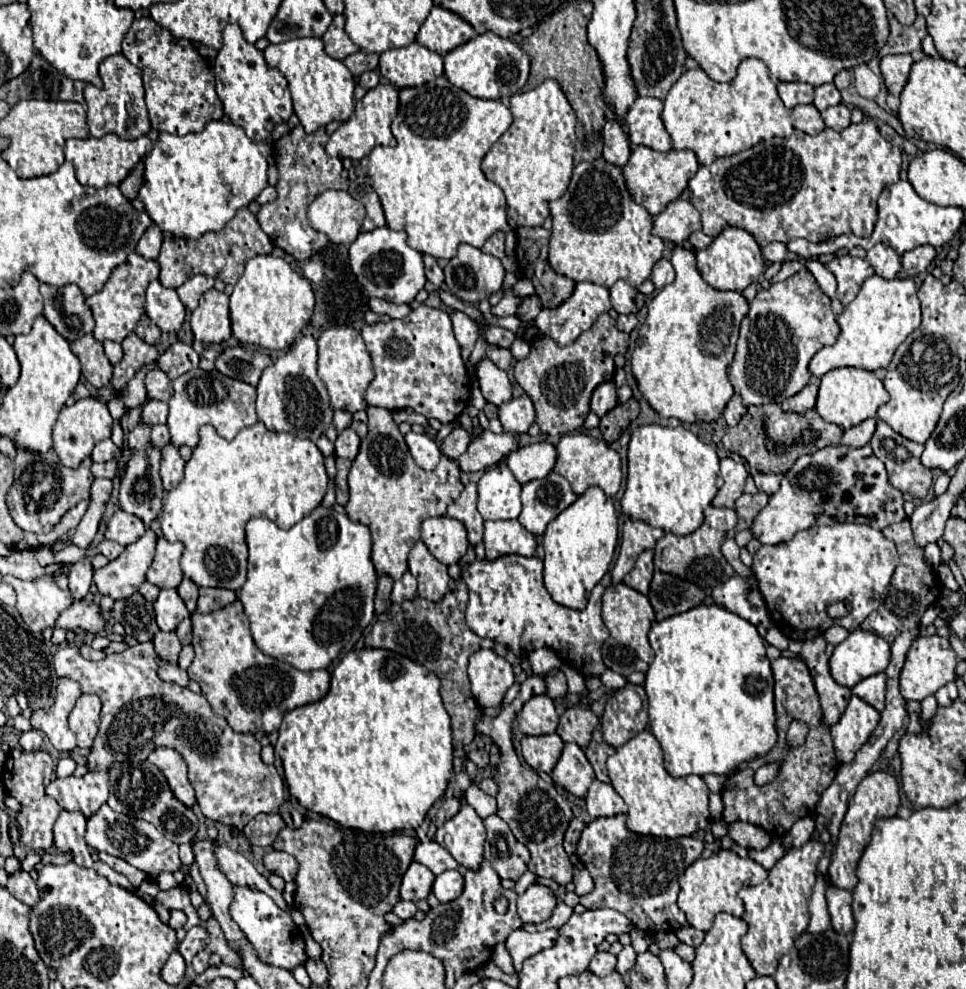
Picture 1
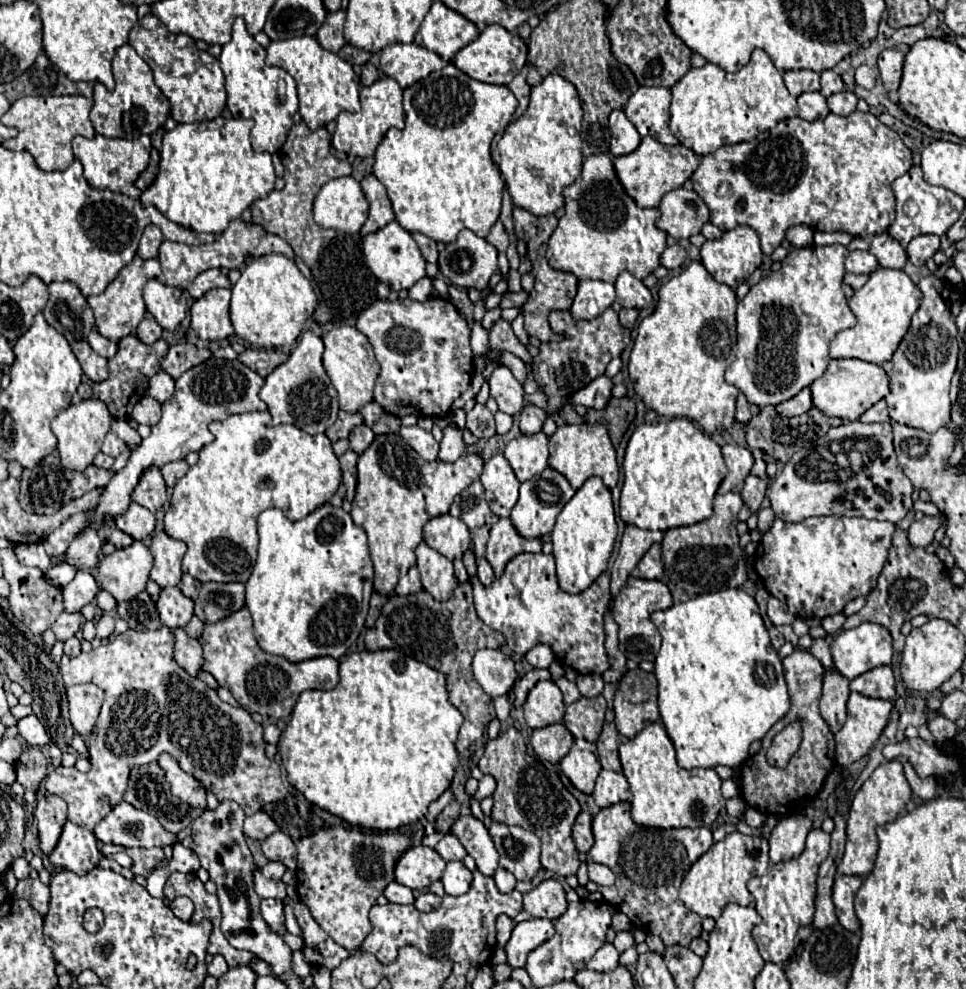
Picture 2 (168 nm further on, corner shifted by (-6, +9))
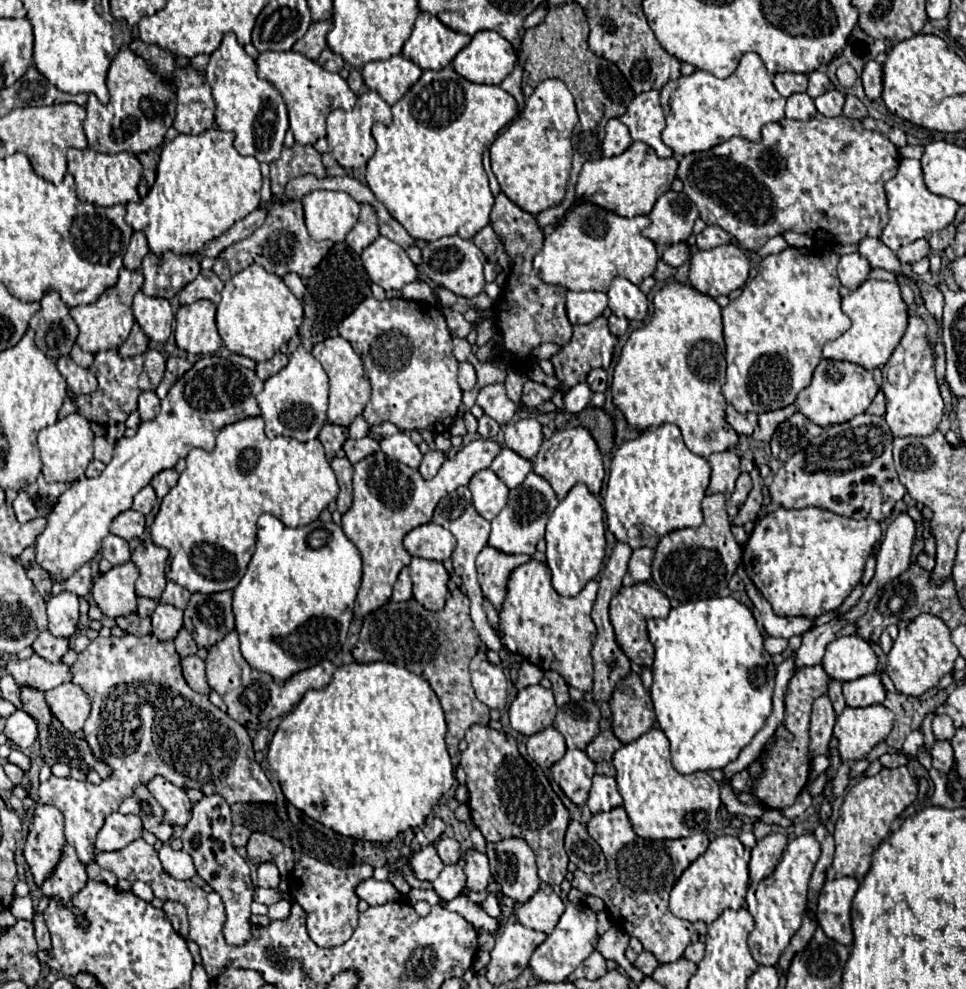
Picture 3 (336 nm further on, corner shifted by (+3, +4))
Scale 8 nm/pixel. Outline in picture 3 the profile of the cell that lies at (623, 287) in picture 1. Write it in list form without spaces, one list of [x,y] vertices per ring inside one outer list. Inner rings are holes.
[[[616,277],[608,289],[608,307],[614,315],[642,321],[648,315],[646,295],[638,289],[638,285],[630,283],[624,277]]]

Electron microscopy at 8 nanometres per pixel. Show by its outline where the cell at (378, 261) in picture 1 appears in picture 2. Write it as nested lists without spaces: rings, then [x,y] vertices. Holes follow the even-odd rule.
[[[395,220],[389,222],[385,228],[367,234],[363,238],[363,246],[365,246],[363,252],[367,258],[367,266],[381,282],[389,284],[391,290],[409,290],[419,278],[425,276],[425,258],[421,256],[417,242]]]

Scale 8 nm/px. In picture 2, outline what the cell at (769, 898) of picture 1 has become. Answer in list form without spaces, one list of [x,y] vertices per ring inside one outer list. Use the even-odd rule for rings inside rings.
[[[811,830],[807,836],[807,846],[801,856],[787,862],[773,864],[769,866],[767,874],[749,880],[749,892],[755,896],[757,912],[763,918],[763,922],[753,928],[753,938],[765,962],[783,964],[793,950],[793,938],[797,930],[805,926],[807,922],[811,924],[813,912],[815,912],[817,870],[819,870],[819,864],[829,854],[829,840],[831,840],[829,834],[825,834],[823,830]]]

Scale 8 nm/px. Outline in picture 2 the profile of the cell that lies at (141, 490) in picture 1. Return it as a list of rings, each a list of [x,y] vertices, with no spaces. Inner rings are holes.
[[[149,468],[141,476],[137,488],[133,490],[133,502],[145,506],[151,512],[157,512],[161,510],[165,500],[167,500],[167,492],[165,492],[163,474],[159,468]]]

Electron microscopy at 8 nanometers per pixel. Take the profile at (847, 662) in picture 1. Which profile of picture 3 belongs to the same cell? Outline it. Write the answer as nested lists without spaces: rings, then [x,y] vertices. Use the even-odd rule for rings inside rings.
[[[848,635],[834,639],[826,647],[826,655],[822,659],[824,671],[838,681],[852,681],[870,673],[876,673],[878,657],[868,641],[860,635]]]

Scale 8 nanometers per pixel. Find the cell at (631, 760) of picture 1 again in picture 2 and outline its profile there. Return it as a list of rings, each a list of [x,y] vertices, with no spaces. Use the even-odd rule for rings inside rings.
[[[661,722],[649,724],[635,738],[621,744],[619,758],[633,794],[631,816],[635,824],[647,828],[709,828],[717,820],[721,808],[725,808],[725,798],[721,796],[721,778],[717,772],[713,768],[681,768],[675,758],[673,742]]]

